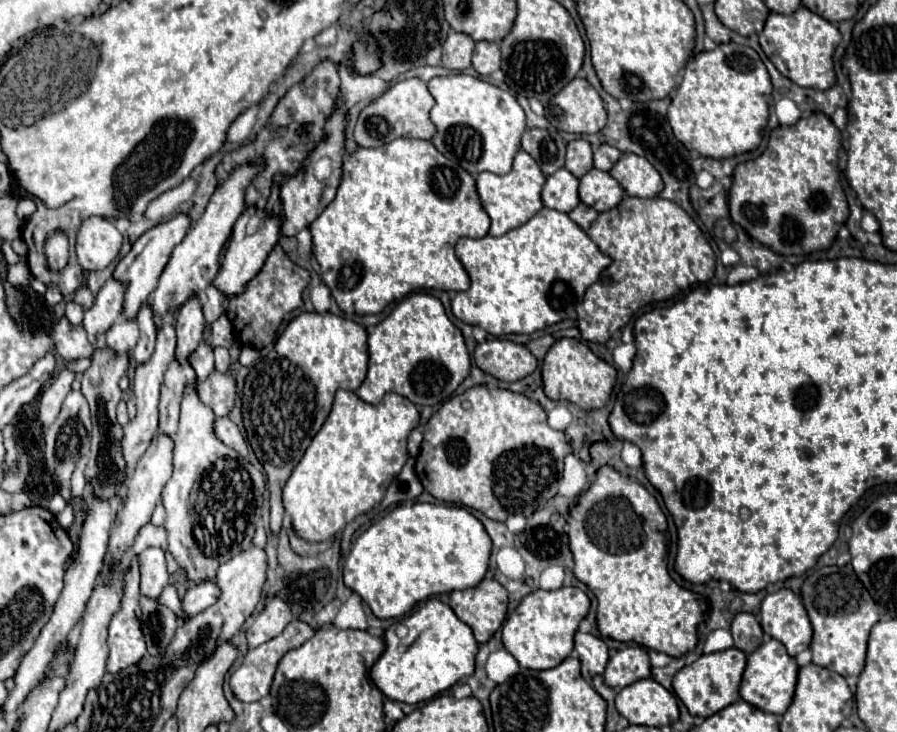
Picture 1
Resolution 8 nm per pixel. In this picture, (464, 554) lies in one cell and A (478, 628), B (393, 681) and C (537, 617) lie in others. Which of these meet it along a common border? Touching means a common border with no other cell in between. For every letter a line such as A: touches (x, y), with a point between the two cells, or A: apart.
A: touches (469, 588)
B: touches (423, 601)
C: apart

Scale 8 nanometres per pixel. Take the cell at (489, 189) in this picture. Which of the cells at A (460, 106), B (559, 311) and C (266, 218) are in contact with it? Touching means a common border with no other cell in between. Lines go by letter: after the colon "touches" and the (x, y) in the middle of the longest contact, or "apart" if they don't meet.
A: touches (498, 173)
B: touches (516, 227)
C: apart

